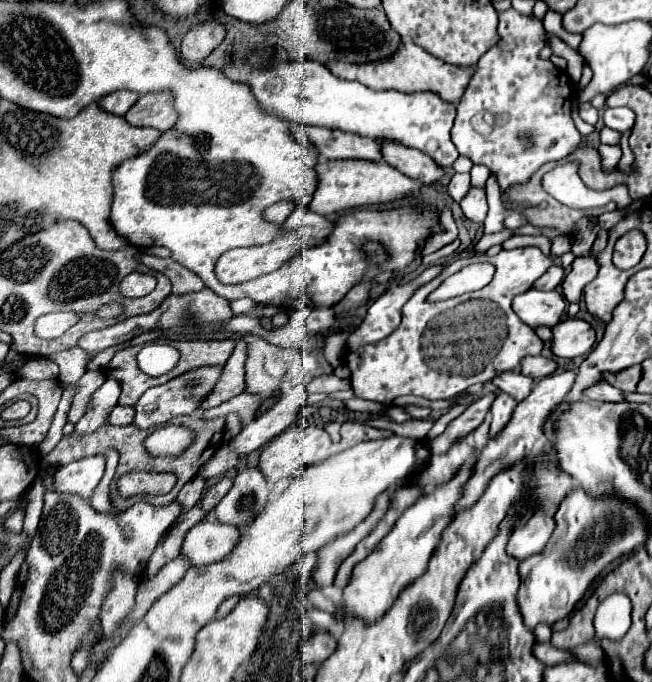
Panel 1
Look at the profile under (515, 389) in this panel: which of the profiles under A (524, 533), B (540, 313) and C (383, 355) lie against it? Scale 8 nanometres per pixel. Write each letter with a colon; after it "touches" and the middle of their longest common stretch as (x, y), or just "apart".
A: apart
B: apart
C: touches (504, 370)

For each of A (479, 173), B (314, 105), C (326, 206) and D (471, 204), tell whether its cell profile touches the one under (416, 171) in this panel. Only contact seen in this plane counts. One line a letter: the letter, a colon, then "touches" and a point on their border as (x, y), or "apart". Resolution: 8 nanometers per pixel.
A: apart
B: touches (412, 147)
C: touches (401, 171)
D: apart

